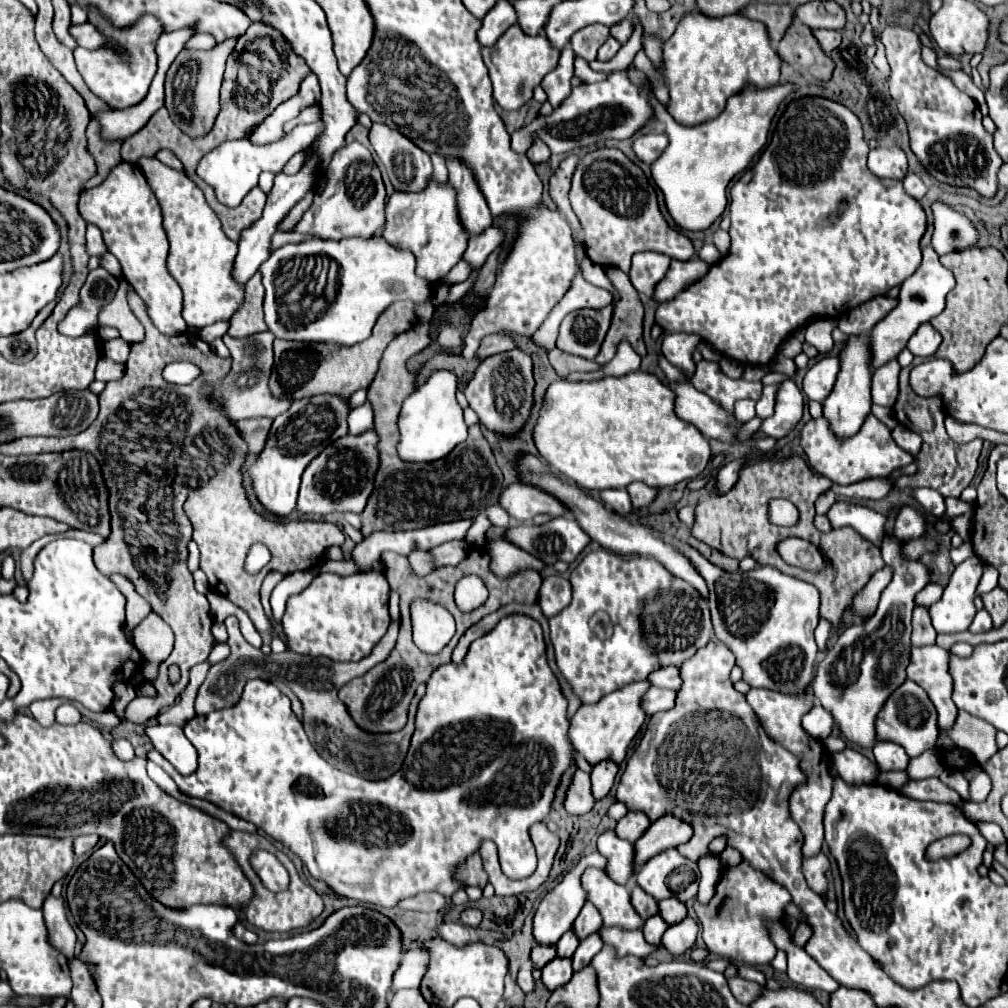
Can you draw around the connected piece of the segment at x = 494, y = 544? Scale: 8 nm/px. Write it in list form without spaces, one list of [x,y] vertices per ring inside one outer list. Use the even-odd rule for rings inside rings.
[[[500,538],[500,540],[492,540],[486,546],[490,558],[492,558],[492,572],[500,578],[508,578],[510,572],[516,570],[536,570],[540,572],[544,568],[544,564],[536,558],[526,554],[526,550],[518,548],[516,544]]]

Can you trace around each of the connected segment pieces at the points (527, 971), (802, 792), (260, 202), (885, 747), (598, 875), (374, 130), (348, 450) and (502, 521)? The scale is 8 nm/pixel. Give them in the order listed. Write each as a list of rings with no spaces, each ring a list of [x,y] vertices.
[[[524,962],[520,972],[518,972],[518,984],[520,988],[528,994],[528,992],[534,992],[536,984],[534,984],[534,978],[532,978],[532,962]]]
[[[812,684],[808,688],[804,688],[804,692],[800,692],[800,694],[784,694],[784,692],[774,692],[774,690],[766,690],[766,688],[750,688],[750,692],[746,694],[746,700],[752,706],[752,710],[756,712],[756,716],[760,718],[760,724],[766,730],[766,734],[770,736],[770,740],[784,746],[800,760],[800,768],[806,776],[806,782],[798,784],[794,788],[788,804],[790,804],[790,814],[792,814],[794,822],[800,826],[800,830],[804,834],[802,852],[806,856],[818,854],[822,848],[822,840],[824,840],[824,824],[822,824],[824,806],[828,804],[828,800],[832,796],[834,778],[830,774],[830,758],[824,750],[824,744],[818,738],[810,736],[802,728],[802,716],[814,706]]]
[[[256,186],[246,194],[242,204],[236,208],[226,208],[224,204],[218,204],[218,200],[214,196],[206,196],[206,202],[218,214],[224,234],[236,242],[240,232],[246,226],[250,226],[254,220],[258,220],[258,216],[262,216],[262,208],[266,204],[266,198],[264,198],[264,192]]]
[[[878,742],[874,746],[874,758],[880,766],[880,770],[906,770],[908,768],[908,762],[910,758],[906,756],[904,748],[898,748],[896,744],[882,744]]]
[[[586,868],[582,876],[582,886],[588,890],[588,900],[602,912],[604,926],[622,928],[642,928],[644,920],[638,916],[630,902],[628,888],[616,884],[606,870]]]
[[[374,122],[370,126],[370,144],[376,150],[376,154],[382,160],[382,164],[386,166],[386,172],[390,176],[390,182],[394,184],[396,190],[418,190],[418,188],[426,188],[426,178],[432,176],[430,156],[422,148],[418,148],[408,136],[404,136],[396,128],[390,128],[386,124]]]
[[[374,428],[362,434],[346,434],[330,442],[304,470],[298,496],[298,510],[328,516],[332,512],[362,512],[374,490],[374,476],[380,466],[378,434]]]
[[[500,504],[490,506],[490,510],[486,510],[486,514],[488,514],[488,518],[490,518],[490,522],[492,522],[494,526],[508,528],[508,524],[510,524],[510,514],[508,514]]]

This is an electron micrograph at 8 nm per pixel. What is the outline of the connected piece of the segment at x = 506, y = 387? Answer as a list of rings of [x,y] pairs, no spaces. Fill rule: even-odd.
[[[510,350],[502,354],[494,354],[482,360],[474,378],[464,388],[466,400],[470,408],[478,414],[480,424],[484,424],[490,432],[514,438],[522,432],[524,424],[530,418],[530,410],[534,406],[534,372],[532,372],[532,358],[524,350]]]

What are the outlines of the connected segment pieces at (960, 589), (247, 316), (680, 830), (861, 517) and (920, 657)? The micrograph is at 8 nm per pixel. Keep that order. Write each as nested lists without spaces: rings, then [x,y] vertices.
[[[972,556],[958,564],[942,598],[930,606],[932,624],[938,634],[956,634],[968,630],[976,616],[974,592],[982,576],[982,562]]]
[[[256,272],[246,282],[246,304],[234,314],[234,320],[230,321],[227,334],[235,338],[243,338],[258,332],[266,332],[268,326],[264,322],[262,302],[264,302],[264,286],[260,272]]]
[[[662,816],[654,820],[650,828],[636,840],[636,864],[642,866],[658,852],[688,842],[692,834],[694,828],[676,816]]]
[[[838,500],[828,510],[826,516],[830,518],[834,528],[850,526],[854,530],[858,530],[858,533],[864,538],[880,547],[886,522],[886,517],[883,514],[866,508],[866,506],[860,506],[860,504],[850,504],[850,502]]]
[[[936,644],[920,648],[914,646],[910,654],[910,664],[906,668],[908,678],[920,684],[934,702],[938,710],[938,726],[942,726],[942,730],[950,728],[958,716],[958,708],[950,698],[952,688],[946,660],[948,652],[944,648],[938,648]]]

